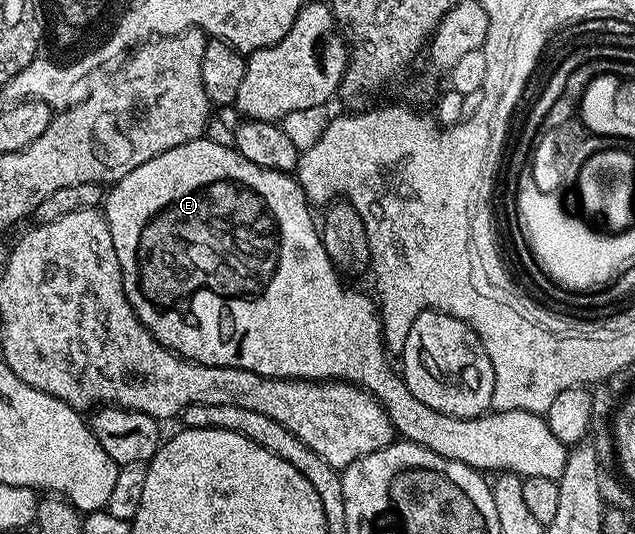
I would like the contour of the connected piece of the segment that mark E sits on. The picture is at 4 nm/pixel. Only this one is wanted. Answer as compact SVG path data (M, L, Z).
M208 139L191 140L182 146L174 146L174 150L166 150L166 154L130 170L130 174L126 174L121 180L111 185L102 204L104 217L108 219L110 226L110 238L114 238L114 254L118 254L118 266L122 270L126 298L134 314L142 322L142 326L146 326L146 330L159 344L178 353L185 360L193 360L195 364L234 366L242 370L254 370L254 374L262 374L279 380L344 380L348 384L357 384L370 392L372 397L384 407L386 414L392 419L392 427L407 443L417 444L418 447L430 450L434 454L442 454L442 458L462 462L466 466L483 470L485 473L515 472L521 478L537 476L559 481L562 470L566 470L570 448L558 438L554 438L554 430L550 430L547 419L541 413L526 410L506 410L505 412L489 410L483 416L454 418L438 410L430 410L426 402L418 402L418 398L410 394L403 375L397 369L395 372L388 365L390 356L386 351L377 301L371 295L368 297L366 293L359 292L356 288L347 288L340 281L341 273L333 266L332 260L326 254L324 244L320 241L320 228L317 221L316 224L312 221L313 209L296 176L254 166L254 162L242 158L242 154L236 151L235 147L228 145L227 148L216 140Z

